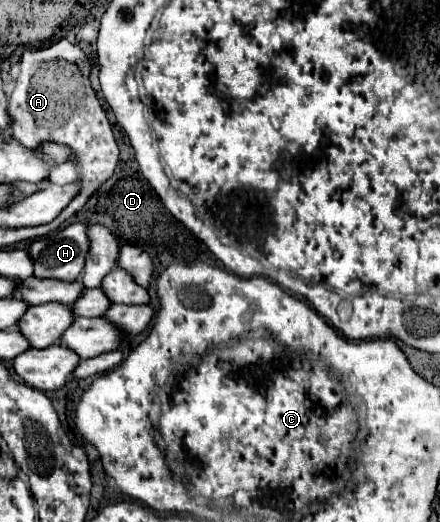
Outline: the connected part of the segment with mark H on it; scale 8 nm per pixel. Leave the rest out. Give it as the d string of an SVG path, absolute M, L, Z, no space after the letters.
M72 223L62 231L30 245L34 277L74 281L80 277L90 251L88 223Z

